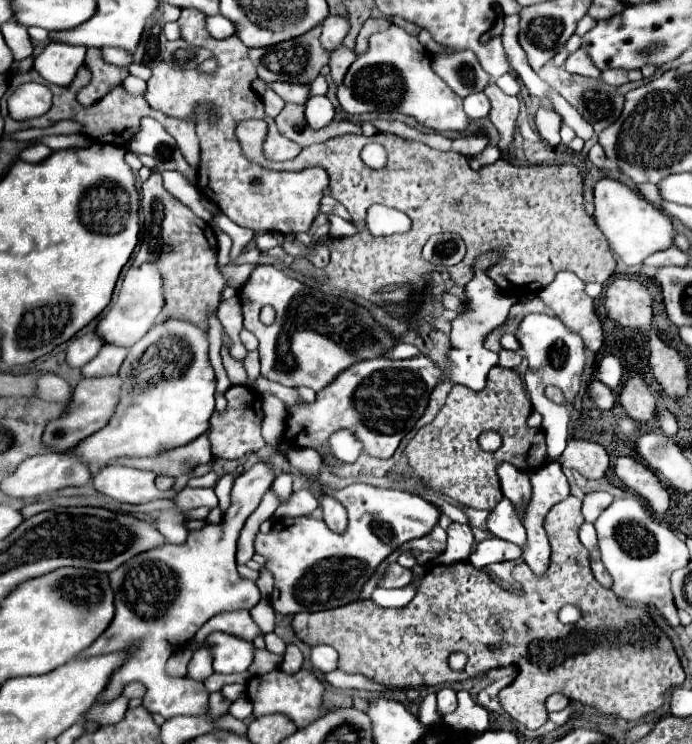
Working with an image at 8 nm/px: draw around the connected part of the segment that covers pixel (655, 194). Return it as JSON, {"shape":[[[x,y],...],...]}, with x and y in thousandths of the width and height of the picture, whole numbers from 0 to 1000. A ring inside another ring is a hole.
{"shape":[[[926,249],[923,251],[923,259],[938,270],[938,273],[944,273],[944,276],[955,276],[961,267],[955,265],[955,257],[952,257],[952,251],[949,249]]]}

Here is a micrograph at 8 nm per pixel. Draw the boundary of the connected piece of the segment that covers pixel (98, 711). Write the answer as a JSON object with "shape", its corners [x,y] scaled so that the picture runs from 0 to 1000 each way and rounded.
{"shape":[[[175,934],[175,937],[163,940],[163,942],[158,942],[158,945],[149,948],[149,950],[132,953],[126,964],[129,964],[129,966],[140,966],[140,969],[149,972],[149,974],[169,972],[169,969],[178,966],[178,961],[181,961],[181,956],[184,956],[184,942],[186,942],[186,940],[184,940],[181,934]]]}

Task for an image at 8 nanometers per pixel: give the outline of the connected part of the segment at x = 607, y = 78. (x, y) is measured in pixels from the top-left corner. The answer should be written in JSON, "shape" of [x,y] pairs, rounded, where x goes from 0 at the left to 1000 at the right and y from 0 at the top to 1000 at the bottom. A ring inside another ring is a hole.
{"shape":[[[877,93],[877,95],[868,98],[868,106],[871,106],[874,112],[880,112],[880,114],[895,117],[895,114],[900,114],[900,112],[929,106],[929,101],[926,101],[923,93],[918,93],[918,95],[906,95],[906,93]]]}

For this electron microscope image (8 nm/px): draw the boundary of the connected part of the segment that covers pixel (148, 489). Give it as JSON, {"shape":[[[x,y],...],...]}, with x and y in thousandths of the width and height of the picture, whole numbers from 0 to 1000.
{"shape":[[[158,625],[149,628],[134,641],[134,655],[175,676],[215,676],[221,671],[250,671],[256,660],[249,656],[241,660],[230,660],[224,655],[224,636],[204,633],[181,625]]]}

